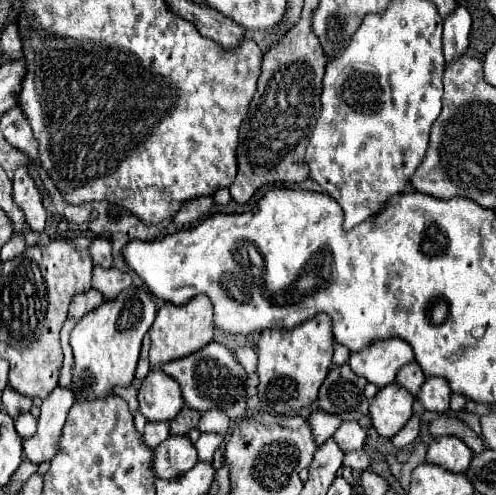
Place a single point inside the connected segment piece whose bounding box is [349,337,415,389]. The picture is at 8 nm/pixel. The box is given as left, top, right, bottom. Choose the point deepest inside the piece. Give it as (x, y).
(377, 363)

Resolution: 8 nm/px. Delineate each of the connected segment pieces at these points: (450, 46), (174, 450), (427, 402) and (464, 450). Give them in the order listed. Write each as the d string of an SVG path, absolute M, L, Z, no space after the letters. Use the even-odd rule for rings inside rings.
M457 5L443 19L443 55L451 63L467 51L467 35L471 29L471 15L465 7Z
M171 435L153 449L153 469L161 479L177 479L197 463L197 449L189 437Z
M427 377L417 393L421 405L427 411L435 411L435 413L449 411L449 397L451 397L451 389L447 387L447 381L443 377Z
M437 437L429 443L427 463L441 465L453 473L463 473L473 459L471 449L455 437Z

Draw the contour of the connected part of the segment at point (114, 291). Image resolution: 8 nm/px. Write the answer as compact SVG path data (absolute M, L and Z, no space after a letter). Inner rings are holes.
M93 267L93 287L103 293L105 299L115 299L123 289L131 287L133 279L129 273L119 271L115 267L103 269L103 267Z

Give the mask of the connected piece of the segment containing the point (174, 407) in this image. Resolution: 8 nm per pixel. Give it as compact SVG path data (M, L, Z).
M161 369L149 371L139 387L139 411L147 421L171 421L183 407L181 387Z

